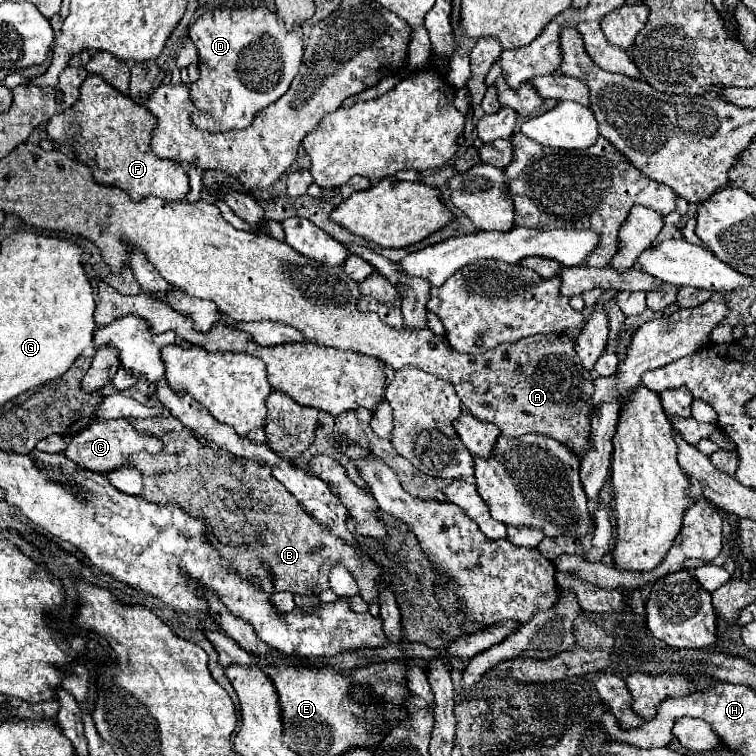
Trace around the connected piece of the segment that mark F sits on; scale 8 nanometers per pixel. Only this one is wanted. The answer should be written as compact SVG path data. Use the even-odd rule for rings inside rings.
M88 75L80 87L80 99L68 111L56 115L48 123L48 137L56 147L90 167L94 179L102 185L112 185L128 191L134 201L156 195L166 203L182 201L190 193L188 175L176 161L160 159L150 149L152 133L156 131L154 115L134 103L128 95L108 85L100 75Z

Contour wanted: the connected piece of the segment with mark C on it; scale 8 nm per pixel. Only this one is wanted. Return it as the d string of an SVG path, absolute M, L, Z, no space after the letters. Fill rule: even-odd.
M96 419L92 425L88 425L86 429L82 429L80 433L76 433L70 441L70 445L66 447L64 455L68 459L72 459L74 463L78 463L84 469L92 469L92 471L100 471L100 473L110 473L122 465L128 465L128 461L124 457L130 457L134 453L146 451L150 455L156 455L164 449L162 441L150 433L142 433L138 429L134 429L132 421L128 419L114 419L114 421L106 421L106 419Z

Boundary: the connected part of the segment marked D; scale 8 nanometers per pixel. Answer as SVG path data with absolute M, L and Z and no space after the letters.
M216 7L190 25L190 39L198 47L200 79L190 83L194 113L190 121L206 131L234 131L248 127L260 109L280 99L302 63L302 33L288 31L268 7Z

